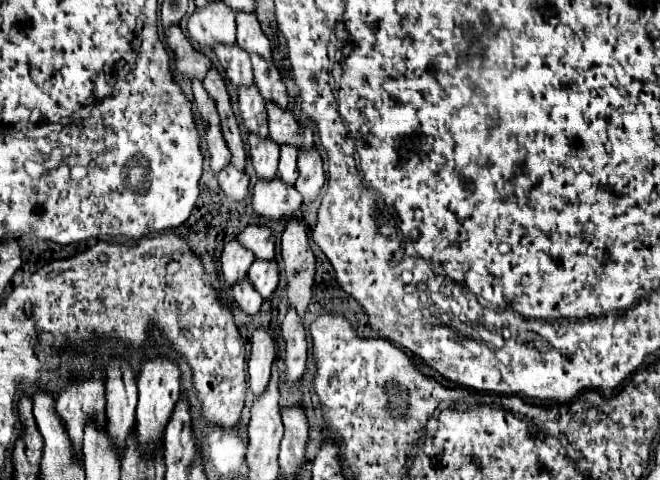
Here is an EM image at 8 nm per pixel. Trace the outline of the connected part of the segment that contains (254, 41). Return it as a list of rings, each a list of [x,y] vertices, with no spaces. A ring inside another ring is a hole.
[[[242,12],[236,14],[236,26],[238,26],[238,46],[244,48],[244,52],[264,56],[264,60],[272,60],[270,42],[260,30],[256,14],[242,14]]]

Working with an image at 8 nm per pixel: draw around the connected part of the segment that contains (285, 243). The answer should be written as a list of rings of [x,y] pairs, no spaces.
[[[294,218],[288,222],[282,234],[282,260],[284,260],[284,274],[288,280],[286,284],[288,306],[296,308],[298,316],[302,318],[312,298],[316,260],[308,244],[306,226]]]

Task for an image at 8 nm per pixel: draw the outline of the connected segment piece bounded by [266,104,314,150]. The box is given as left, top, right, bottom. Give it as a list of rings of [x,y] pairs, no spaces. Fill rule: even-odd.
[[[268,104],[266,110],[268,110],[270,138],[276,140],[278,146],[292,144],[298,150],[310,150],[314,146],[312,130],[302,130],[288,110],[280,110],[274,104]]]

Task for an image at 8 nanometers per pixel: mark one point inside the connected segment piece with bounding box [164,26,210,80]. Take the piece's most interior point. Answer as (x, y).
(188, 62)

